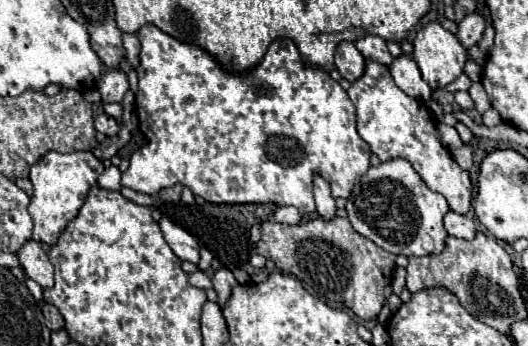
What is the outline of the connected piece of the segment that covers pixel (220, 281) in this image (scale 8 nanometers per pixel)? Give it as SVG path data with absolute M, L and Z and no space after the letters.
M226 267L218 269L214 273L214 277L212 277L212 283L214 283L214 291L218 293L218 305L224 307L226 301L228 301L228 297L232 295L232 287L236 285L236 279L234 279L232 271L226 269Z

